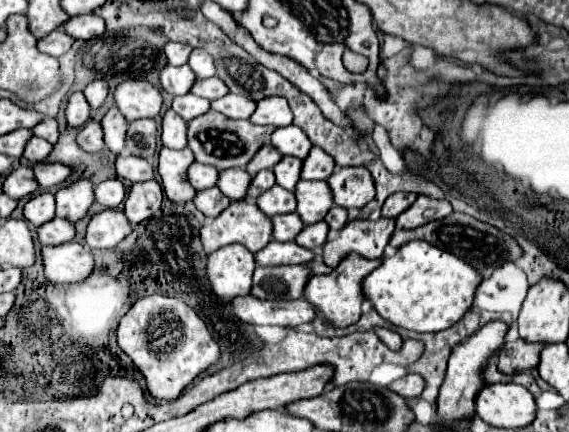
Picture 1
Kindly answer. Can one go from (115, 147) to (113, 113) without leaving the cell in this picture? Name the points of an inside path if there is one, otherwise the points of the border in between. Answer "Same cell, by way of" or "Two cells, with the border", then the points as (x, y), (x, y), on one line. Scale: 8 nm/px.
Same cell, by way of (109, 119)

